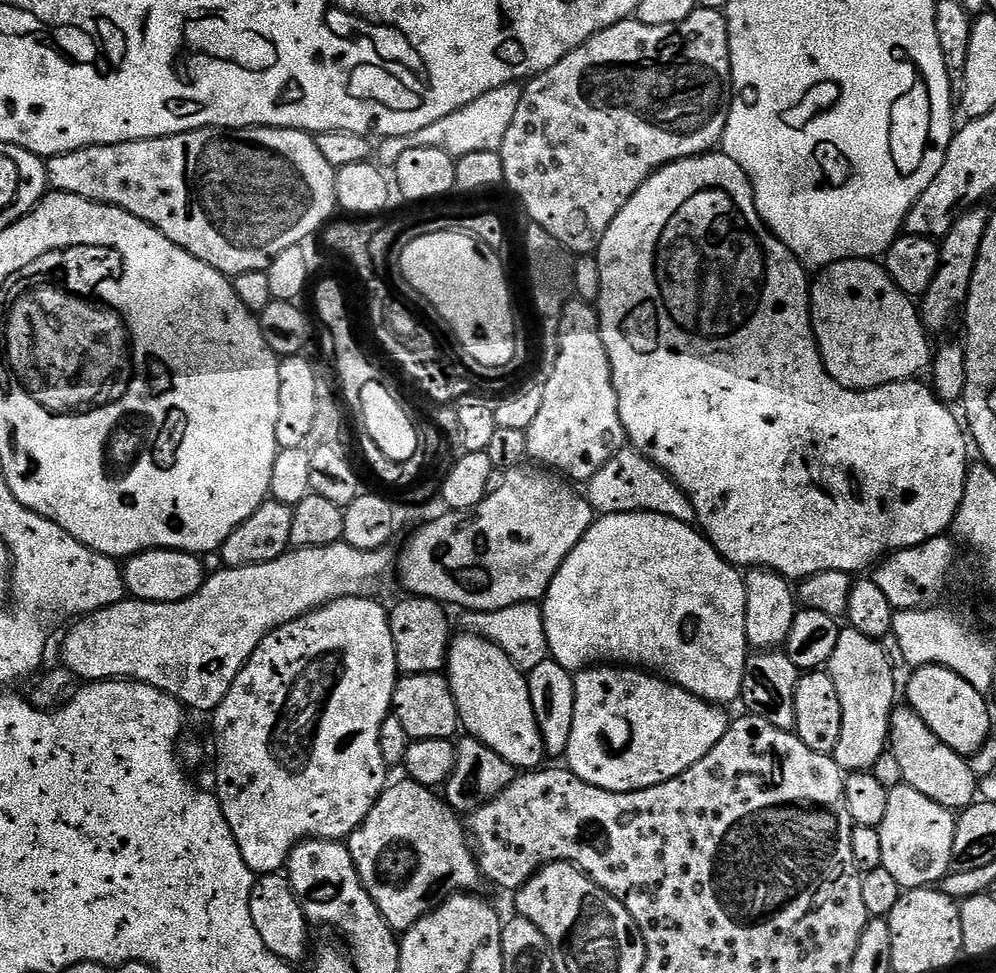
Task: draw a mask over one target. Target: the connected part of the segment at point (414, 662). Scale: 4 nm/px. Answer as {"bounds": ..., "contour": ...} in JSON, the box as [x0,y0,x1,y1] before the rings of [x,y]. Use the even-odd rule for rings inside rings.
{"bounds":[388,595,454,675],"contour":[[[409,595],[408,600],[400,600],[391,605],[388,614],[390,634],[394,638],[396,667],[403,675],[437,674],[445,671],[448,663],[448,650],[454,639],[454,631],[448,625],[445,605],[425,596]]]}

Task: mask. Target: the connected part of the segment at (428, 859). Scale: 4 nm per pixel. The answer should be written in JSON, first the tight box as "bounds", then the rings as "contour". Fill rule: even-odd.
{"bounds":[346,778,482,934],"contour":[[[401,778],[400,781],[389,783],[385,787],[384,792],[378,798],[378,802],[370,810],[370,814],[361,822],[359,828],[347,837],[346,840],[350,854],[356,863],[356,869],[360,875],[360,880],[364,883],[365,890],[370,894],[370,898],[378,906],[380,913],[384,915],[384,921],[388,923],[388,927],[397,934],[403,934],[408,929],[413,928],[416,923],[424,916],[428,915],[437,904],[444,903],[450,896],[457,894],[471,893],[474,888],[482,884],[482,877],[480,875],[480,866],[476,862],[474,849],[470,843],[469,837],[466,835],[465,825],[462,823],[461,817],[453,812],[448,807],[447,803],[433,789],[423,788],[421,784],[416,784],[414,781],[407,778]]]}

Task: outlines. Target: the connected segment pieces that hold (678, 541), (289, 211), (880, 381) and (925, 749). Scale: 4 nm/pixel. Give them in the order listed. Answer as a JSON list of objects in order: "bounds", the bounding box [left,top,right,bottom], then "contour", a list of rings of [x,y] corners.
[{"bounds":[542,512,750,706],"contour":[[[627,512],[593,519],[586,534],[582,534],[578,546],[570,550],[558,574],[554,574],[542,601],[542,611],[551,659],[557,660],[568,672],[575,674],[593,666],[635,666],[640,670],[651,670],[653,673],[662,674],[663,679],[669,684],[677,684],[679,688],[686,689],[699,700],[725,706],[724,704],[737,703],[740,700],[744,667],[748,665],[750,645],[746,634],[747,601],[744,576],[727,560],[722,559],[707,536],[697,531],[692,524],[683,524],[674,518],[666,518],[662,514],[653,512]]]},{"bounds":[46,128,338,278],"contour":[[[196,128],[192,132],[180,132],[176,136],[159,136],[157,140],[131,140],[125,144],[95,144],[89,148],[79,148],[73,152],[63,152],[60,156],[49,156],[46,160],[48,183],[57,192],[74,194],[96,204],[112,204],[115,208],[134,214],[154,226],[170,242],[174,242],[182,250],[186,250],[194,258],[206,262],[214,270],[224,273],[229,278],[238,274],[246,274],[250,270],[265,271],[274,262],[282,250],[290,250],[295,244],[303,245],[307,236],[321,231],[338,212],[336,202],[336,169],[322,158],[322,150],[318,150],[315,139],[307,132],[296,128]]]},{"bounds":[810,259,930,390],"contour":[[[871,259],[840,260],[837,264],[829,264],[815,277],[810,288],[812,306],[812,329],[816,335],[816,344],[820,348],[820,357],[824,369],[829,372],[843,388],[863,390],[865,388],[881,388],[894,382],[917,379],[920,371],[930,364],[930,348],[928,352],[929,333],[914,303],[888,277],[879,263]]]},{"bounds":[888,706,978,810],"contour":[[[900,706],[893,711],[888,739],[892,757],[898,762],[898,770],[902,770],[904,783],[918,790],[918,794],[926,794],[926,798],[949,810],[963,810],[977,799],[978,780],[976,784],[976,776],[968,765],[971,763],[958,753],[950,752],[911,708]]]}]

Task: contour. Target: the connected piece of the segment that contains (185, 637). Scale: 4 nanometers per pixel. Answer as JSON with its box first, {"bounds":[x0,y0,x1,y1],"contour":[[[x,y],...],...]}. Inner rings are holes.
{"bounds":[59,542,398,714],"contour":[[[343,542],[338,544],[331,544],[330,546],[322,546],[321,548],[298,548],[295,550],[289,550],[284,553],[283,556],[278,557],[274,562],[262,562],[258,566],[242,566],[241,568],[226,568],[221,567],[219,569],[220,572],[216,572],[207,577],[205,579],[204,584],[199,588],[198,591],[195,592],[193,596],[190,598],[186,598],[185,600],[179,600],[178,602],[166,602],[165,604],[159,604],[158,602],[146,602],[145,600],[137,600],[135,598],[125,598],[118,601],[114,606],[110,606],[109,608],[103,608],[100,612],[93,612],[83,618],[77,619],[75,621],[76,624],[72,629],[69,630],[68,633],[64,636],[64,645],[60,648],[60,660],[59,663],[63,665],[67,671],[71,672],[73,677],[79,678],[80,676],[84,679],[84,682],[99,682],[102,680],[134,680],[138,684],[149,684],[150,686],[154,686],[158,690],[162,690],[166,694],[170,694],[176,700],[179,700],[181,704],[184,705],[185,709],[192,710],[192,708],[197,708],[200,712],[205,712],[205,714],[211,714],[216,711],[216,708],[222,702],[222,698],[226,698],[226,694],[230,690],[230,686],[234,686],[234,678],[238,678],[238,674],[244,669],[246,666],[246,662],[250,658],[250,654],[254,654],[254,650],[258,650],[258,646],[262,642],[262,638],[266,638],[274,629],[280,628],[283,624],[288,624],[292,620],[296,620],[300,616],[306,615],[308,612],[314,611],[315,608],[322,608],[324,605],[329,604],[332,600],[341,600],[342,598],[346,598],[347,596],[367,596],[369,598],[375,597],[377,595],[376,591],[380,588],[380,583],[383,582],[384,579],[387,578],[388,575],[393,575],[394,565],[397,563],[398,556],[394,551],[391,552],[391,547],[385,546],[379,548],[378,550],[374,550],[373,552],[363,552],[362,550],[358,550],[357,548],[352,548],[348,544]]]}

